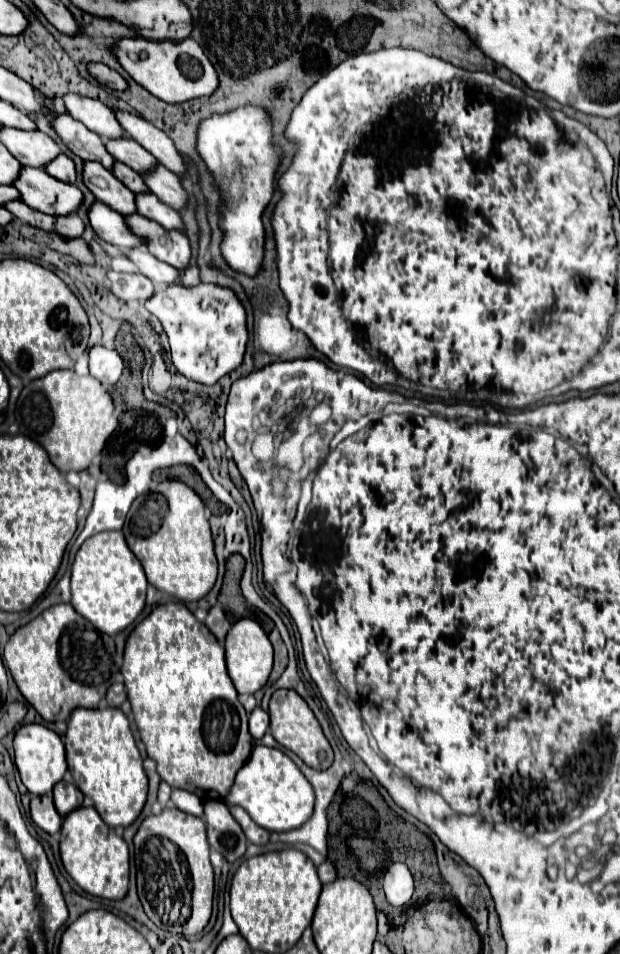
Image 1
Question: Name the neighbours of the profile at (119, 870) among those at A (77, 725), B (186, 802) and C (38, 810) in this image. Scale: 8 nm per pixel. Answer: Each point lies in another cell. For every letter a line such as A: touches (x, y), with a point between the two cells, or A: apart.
A: touches (102, 818)
B: apart
C: touches (61, 826)

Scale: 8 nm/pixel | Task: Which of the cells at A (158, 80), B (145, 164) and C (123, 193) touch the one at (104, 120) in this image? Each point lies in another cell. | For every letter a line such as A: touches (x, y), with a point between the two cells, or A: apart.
A: apart
B: touches (116, 138)
C: apart

